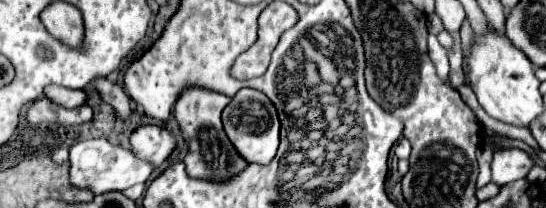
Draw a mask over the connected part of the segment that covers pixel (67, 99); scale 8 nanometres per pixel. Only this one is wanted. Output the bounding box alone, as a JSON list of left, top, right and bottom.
[44,86,86,108]

